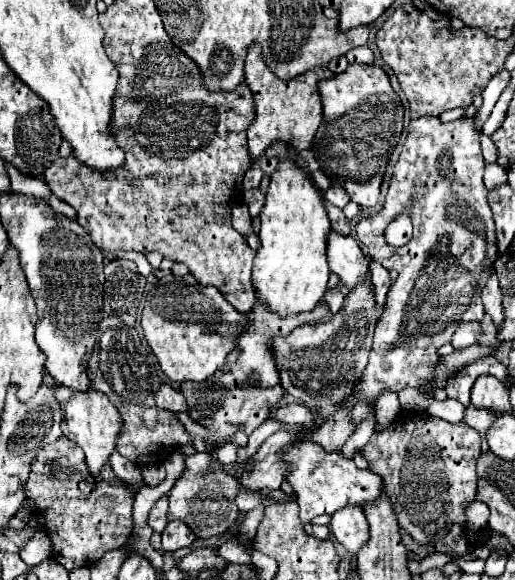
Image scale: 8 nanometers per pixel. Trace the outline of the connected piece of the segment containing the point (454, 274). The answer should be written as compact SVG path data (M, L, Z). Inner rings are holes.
M431 116L411 120L409 136L395 164L395 172L389 182L389 192L383 208L377 216L365 218L355 226L357 240L368 248L370 257L381 262L387 270L397 270L399 278L391 284L391 290L387 294L385 312L381 314L375 328L375 340L369 352L369 364L355 386L355 396L349 398L333 416L323 418L323 426L317 428L313 436L313 440L321 444L327 452L341 450L341 446L349 438L353 430L349 422L349 412L359 398L371 400L375 404L379 392L385 388L391 392L399 392L407 386L419 386L419 382L423 382L423 378L427 378L427 374L435 370L435 362L439 362L441 358L437 356L437 348L441 348L451 340L455 328L463 322L483 318L483 304L479 302L479 290L483 290L483 282L487 280L487 274L495 272L499 250L495 246L493 214L487 204L489 190L483 184L485 162L479 146L481 132L477 130L475 120L477 116L471 118L463 116L449 124L443 124L439 122L439 118L431 118ZM405 211L409 212L415 228L411 242L399 248L387 246L384 230L394 216Z

